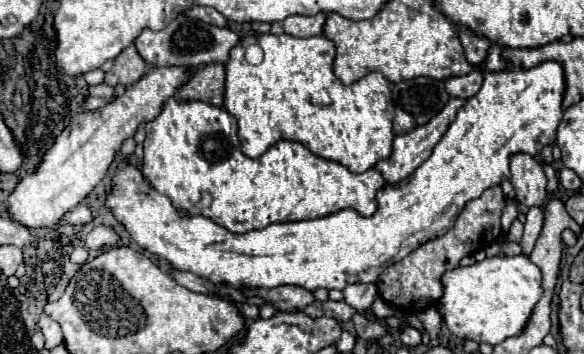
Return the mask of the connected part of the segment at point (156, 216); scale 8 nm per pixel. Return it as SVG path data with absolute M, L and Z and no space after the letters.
M544 61L532 69L511 69L503 72L486 71L484 65L480 65L480 69L484 75L482 89L474 97L470 97L466 105L458 111L454 123L434 147L430 159L426 159L410 177L398 181L396 185L388 183L378 191L378 211L372 217L360 217L356 211L344 209L312 221L274 223L260 231L236 235L204 215L186 215L180 209L176 209L172 201L166 195L160 195L156 189L152 189L142 179L142 173L132 165L118 167L118 173L112 179L114 189L106 197L106 205L142 249L170 261L176 269L192 271L212 283L226 283L236 289L300 285L308 291L314 291L318 287L344 289L350 283L376 283L376 279L388 265L402 261L426 241L442 237L454 227L454 221L460 213L446 211L462 211L468 201L478 199L486 189L500 185L504 179L510 179L508 163L512 155L528 153L530 157L538 157L542 147L552 145L556 141L556 129L564 115L562 99L566 91L562 63Z

